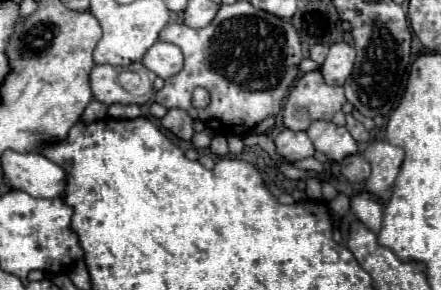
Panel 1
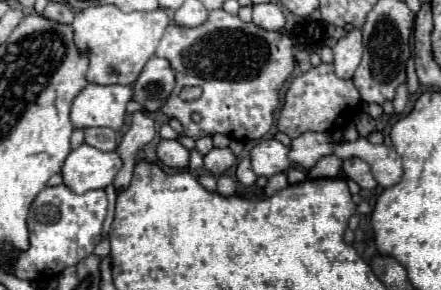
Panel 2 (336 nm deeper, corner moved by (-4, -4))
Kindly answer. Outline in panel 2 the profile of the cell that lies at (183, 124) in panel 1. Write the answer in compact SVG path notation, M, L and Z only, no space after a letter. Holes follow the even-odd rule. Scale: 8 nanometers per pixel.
M161 139L157 145L157 155L169 167L185 169L189 165L189 151L177 139Z

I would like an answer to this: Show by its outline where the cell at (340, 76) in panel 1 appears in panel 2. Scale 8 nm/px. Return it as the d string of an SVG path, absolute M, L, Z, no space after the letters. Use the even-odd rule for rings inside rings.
M353 29L351 33L347 33L345 37L341 37L337 41L337 45L333 47L333 55L335 55L335 75L339 79L351 79L355 69L361 63L361 53L363 53L363 43L361 43L361 31Z

